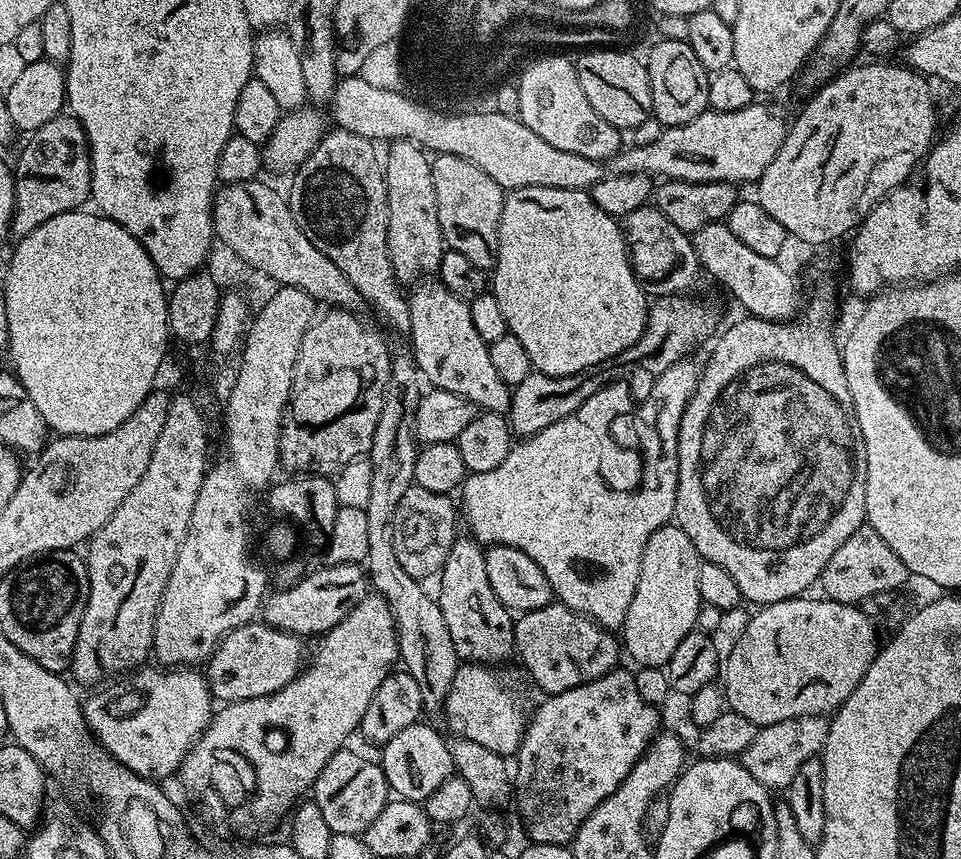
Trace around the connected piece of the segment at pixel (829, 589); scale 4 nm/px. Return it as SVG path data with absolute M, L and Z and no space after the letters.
M866 522L860 525L838 550L834 550L834 558L826 562L824 572L820 576L819 587L824 587L823 595L829 600L837 600L843 604L859 605L860 600L868 598L870 594L879 592L893 592L910 580L910 573L902 558L882 542L878 530L874 530Z

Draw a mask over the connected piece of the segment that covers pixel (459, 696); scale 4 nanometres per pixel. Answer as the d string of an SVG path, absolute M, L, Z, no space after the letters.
M461 663L454 674L454 682L450 682L450 694L446 694L443 719L453 728L456 736L464 736L470 742L478 742L487 749L496 751L505 758L515 757L516 751L524 737L526 727L526 712L520 705L520 700L508 689L508 684L499 676L499 671L493 670L486 664Z

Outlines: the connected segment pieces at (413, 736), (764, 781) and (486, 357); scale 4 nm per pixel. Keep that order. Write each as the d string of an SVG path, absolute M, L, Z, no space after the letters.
M428 722L411 724L406 730L394 734L394 738L382 746L381 752L384 753L378 756L389 789L401 800L422 802L430 798L430 794L434 794L434 790L438 790L438 786L442 786L442 782L454 772L448 740L424 723Z
M799 716L786 718L786 722L763 725L754 742L738 756L739 762L764 788L787 789L802 762L815 759L823 753L828 737L828 726L829 721L824 716Z
M435 279L417 283L408 296L412 355L416 357L421 377L427 383L429 380L433 389L441 388L458 394L486 412L507 413L512 404L512 388L498 378L490 362L489 344L478 338L468 305L469 301L458 298L445 284Z

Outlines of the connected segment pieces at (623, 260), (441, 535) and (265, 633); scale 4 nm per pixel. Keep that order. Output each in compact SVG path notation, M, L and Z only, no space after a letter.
M526 186L511 189L505 195L504 209L498 230L498 258L495 268L490 272L490 291L494 298L498 298L498 306L502 306L502 315L506 317L511 336L518 338L530 354L533 369L547 376L573 376L579 372L586 372L600 366L603 360L619 357L625 348L634 346L644 332L648 321L649 301L636 273L632 270L632 261L628 258L628 246L624 242L624 233L617 217L606 214L606 210L594 203L587 191L554 190L550 186Z
M415 484L402 494L394 512L394 550L398 562L411 577L426 580L426 577L437 575L443 568L458 532L458 510L457 507L455 510L451 500L447 493L426 490Z
M263 622L235 628L225 634L224 639L217 644L216 651L206 661L208 689L220 702L249 700L274 694L300 675L300 644L301 637L272 628Z

